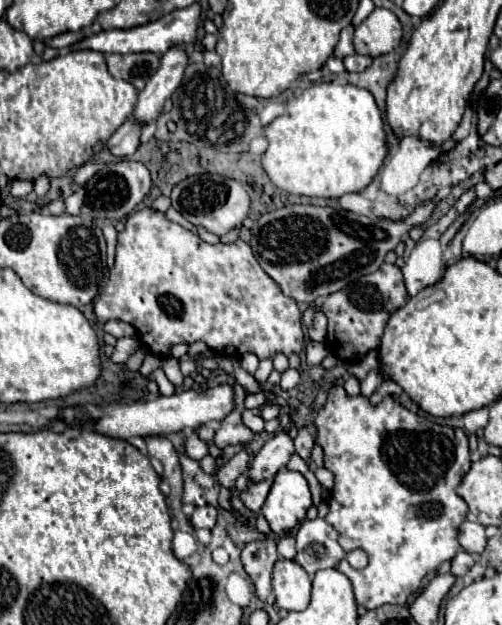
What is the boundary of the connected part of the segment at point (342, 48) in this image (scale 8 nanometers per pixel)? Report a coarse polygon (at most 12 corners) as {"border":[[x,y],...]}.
{"border":[[352,25],[342,29],[334,55],[344,59],[354,53]]}

